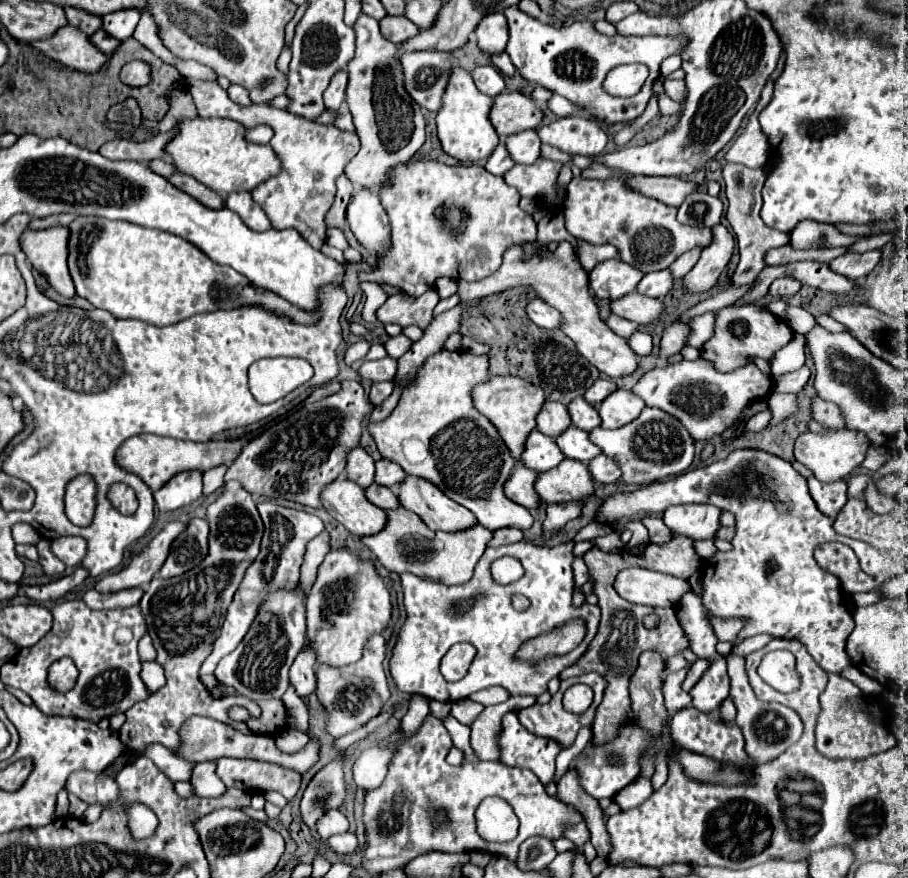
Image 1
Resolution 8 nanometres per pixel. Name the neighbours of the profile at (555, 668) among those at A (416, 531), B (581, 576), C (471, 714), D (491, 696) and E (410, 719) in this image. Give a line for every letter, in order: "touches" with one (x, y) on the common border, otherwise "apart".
A: touches (446, 583)
B: touches (572, 573)
C: touches (460, 699)
D: touches (492, 686)
E: touches (421, 695)

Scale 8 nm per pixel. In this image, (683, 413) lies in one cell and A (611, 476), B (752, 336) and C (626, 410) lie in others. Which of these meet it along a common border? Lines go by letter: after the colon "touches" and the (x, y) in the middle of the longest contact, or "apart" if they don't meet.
A: apart
B: touches (722, 371)
C: touches (639, 397)

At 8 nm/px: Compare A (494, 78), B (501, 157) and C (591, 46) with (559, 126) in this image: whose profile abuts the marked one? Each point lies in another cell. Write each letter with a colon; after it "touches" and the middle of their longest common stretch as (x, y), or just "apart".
A: apart
B: apart
C: touches (593, 118)

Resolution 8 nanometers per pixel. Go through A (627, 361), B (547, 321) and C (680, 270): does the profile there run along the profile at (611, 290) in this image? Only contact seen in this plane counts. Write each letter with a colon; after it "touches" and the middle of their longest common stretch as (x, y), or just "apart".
A: touches (588, 284)
B: apart
C: apart

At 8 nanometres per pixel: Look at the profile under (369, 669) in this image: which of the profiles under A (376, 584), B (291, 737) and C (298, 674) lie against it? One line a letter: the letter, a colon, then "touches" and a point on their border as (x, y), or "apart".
A: touches (354, 661)
B: apart
C: touches (315, 677)

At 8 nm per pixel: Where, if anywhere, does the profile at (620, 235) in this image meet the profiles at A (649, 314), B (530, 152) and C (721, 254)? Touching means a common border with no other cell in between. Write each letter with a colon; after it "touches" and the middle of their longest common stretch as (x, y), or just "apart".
A: apart
B: apart
C: touches (710, 241)

